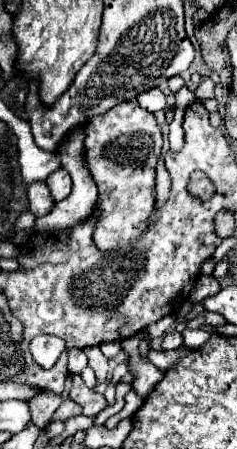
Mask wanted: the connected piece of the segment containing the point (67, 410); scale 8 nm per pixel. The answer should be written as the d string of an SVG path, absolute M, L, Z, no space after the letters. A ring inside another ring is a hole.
M66 399L60 407L58 407L58 411L54 413L54 417L52 417L52 421L56 421L56 419L60 419L60 421L66 421L68 417L72 417L72 415L80 415L80 407L74 403L74 401L70 401L70 399Z

